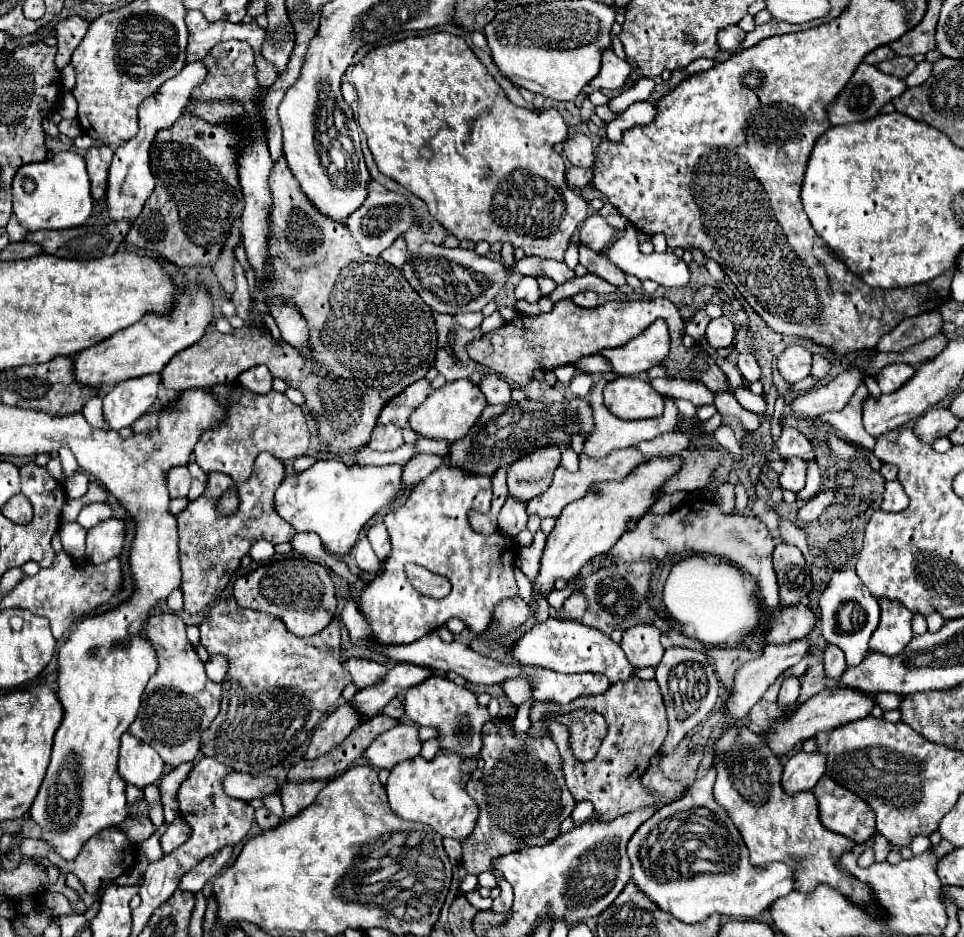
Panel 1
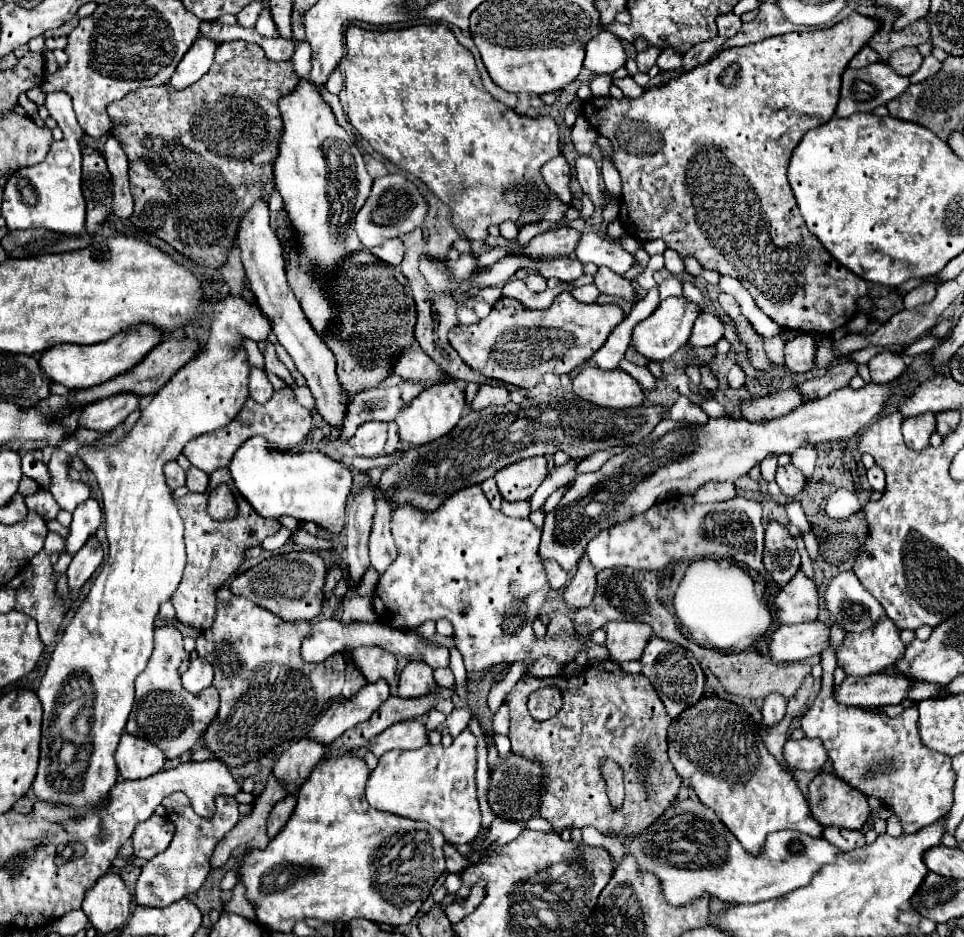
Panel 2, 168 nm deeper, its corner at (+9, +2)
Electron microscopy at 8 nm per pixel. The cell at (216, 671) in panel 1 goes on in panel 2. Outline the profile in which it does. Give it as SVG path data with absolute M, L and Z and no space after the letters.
M195 658L189 666L189 670L181 676L181 682L183 682L185 690L189 690L189 692L201 692L201 690L209 688L213 682L211 664L201 658Z

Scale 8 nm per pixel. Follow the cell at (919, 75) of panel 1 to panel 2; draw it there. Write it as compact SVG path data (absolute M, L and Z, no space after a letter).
M927 56L925 60L923 60L923 64L921 64L921 68L909 78L911 82L923 82L923 80L927 80L929 76L933 76L935 72L939 72L941 70L941 60L937 60L935 56Z

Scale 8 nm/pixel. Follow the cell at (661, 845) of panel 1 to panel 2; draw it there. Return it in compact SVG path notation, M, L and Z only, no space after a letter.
M689 798L675 800L669 812L665 812L665 816L661 816L645 836L637 836L629 848L625 848L625 844L617 844L613 836L605 836L603 848L613 858L631 854L637 858L641 870L657 874L663 884L665 898L673 906L687 904L703 892L707 896L717 896L727 904L753 904L781 898L795 888L807 886L815 872L819 872L821 866L835 862L841 852L825 838L813 838L795 830L779 830L767 836L759 854L751 854L725 828L725 824L717 820L711 808Z

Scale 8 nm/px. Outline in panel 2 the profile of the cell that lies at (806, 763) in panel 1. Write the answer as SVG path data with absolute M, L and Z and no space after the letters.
M789 738L785 742L783 756L789 766L799 770L819 770L827 762L827 750L819 738Z

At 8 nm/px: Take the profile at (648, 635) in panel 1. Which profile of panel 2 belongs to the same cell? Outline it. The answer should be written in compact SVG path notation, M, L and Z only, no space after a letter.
M609 622L607 630L607 650L611 660L627 662L639 660L645 644L651 638L651 626L639 622Z

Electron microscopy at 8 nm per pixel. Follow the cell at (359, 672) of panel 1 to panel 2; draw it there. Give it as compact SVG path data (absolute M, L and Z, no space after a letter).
M369 646L369 648L357 648L351 652L353 662L357 664L357 668L363 672L363 676L369 682L377 682L377 680L387 680L390 686L390 695L396 696L397 692L397 656L383 650L381 646Z

